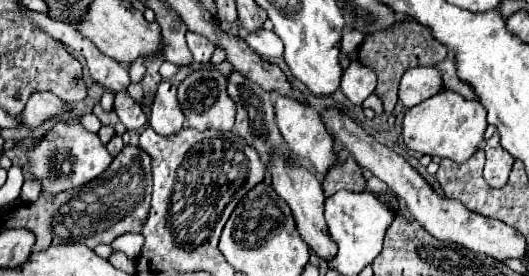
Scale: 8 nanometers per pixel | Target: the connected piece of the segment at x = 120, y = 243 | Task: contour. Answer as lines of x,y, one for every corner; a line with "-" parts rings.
125,234
125,236
119,236
111,246
113,250
119,250
129,258
137,258
143,250
143,244
145,244
145,238
141,234

